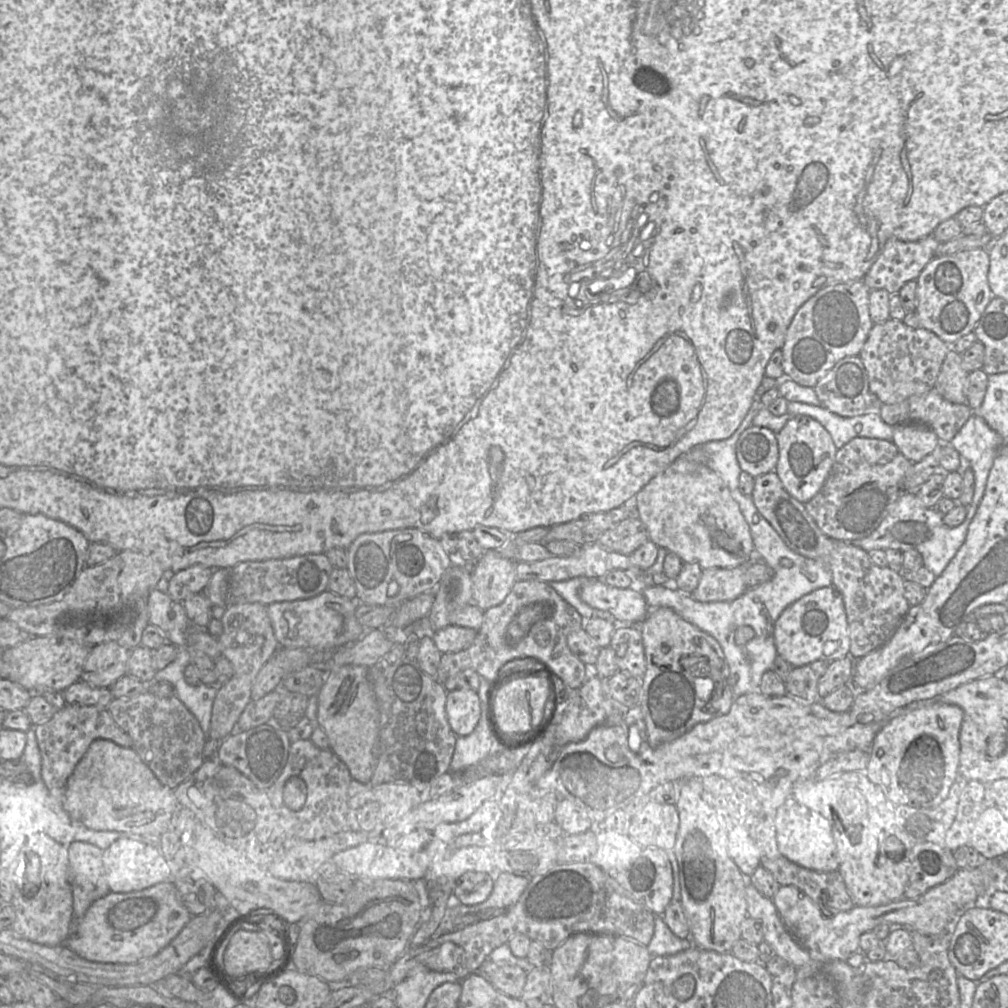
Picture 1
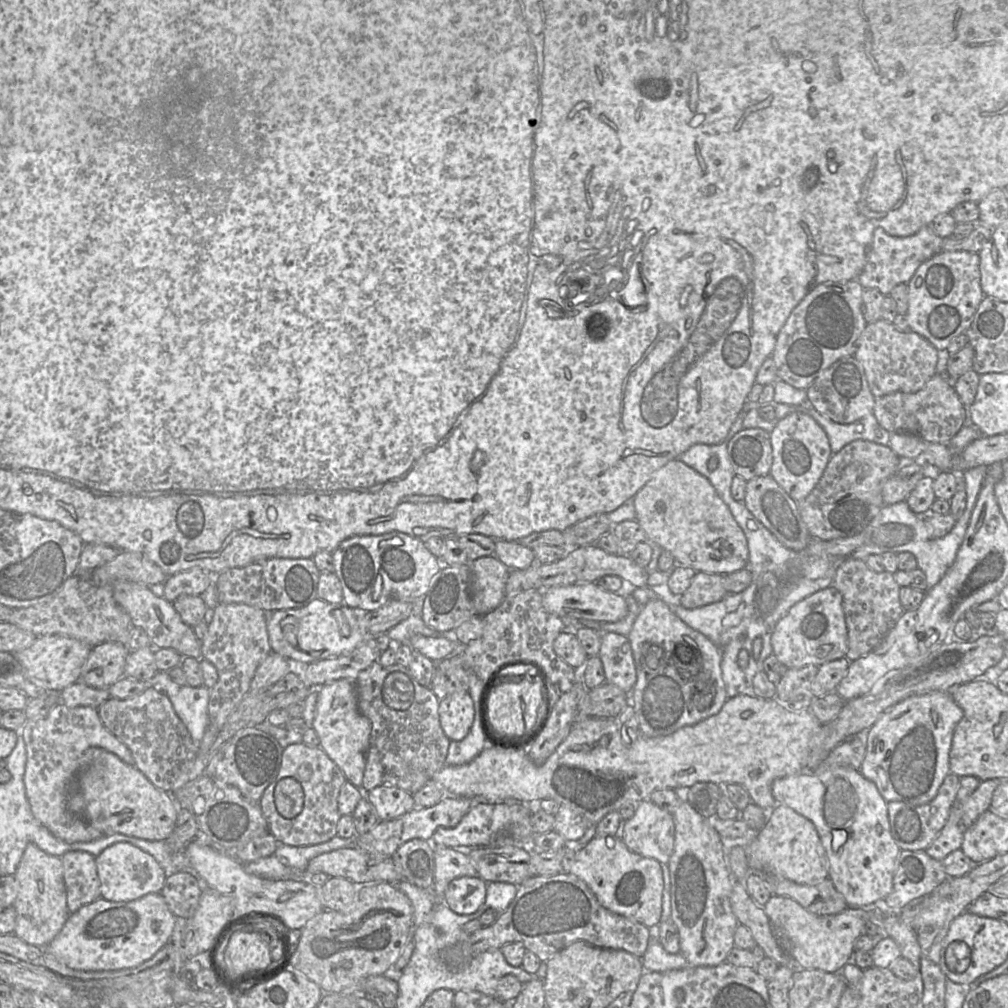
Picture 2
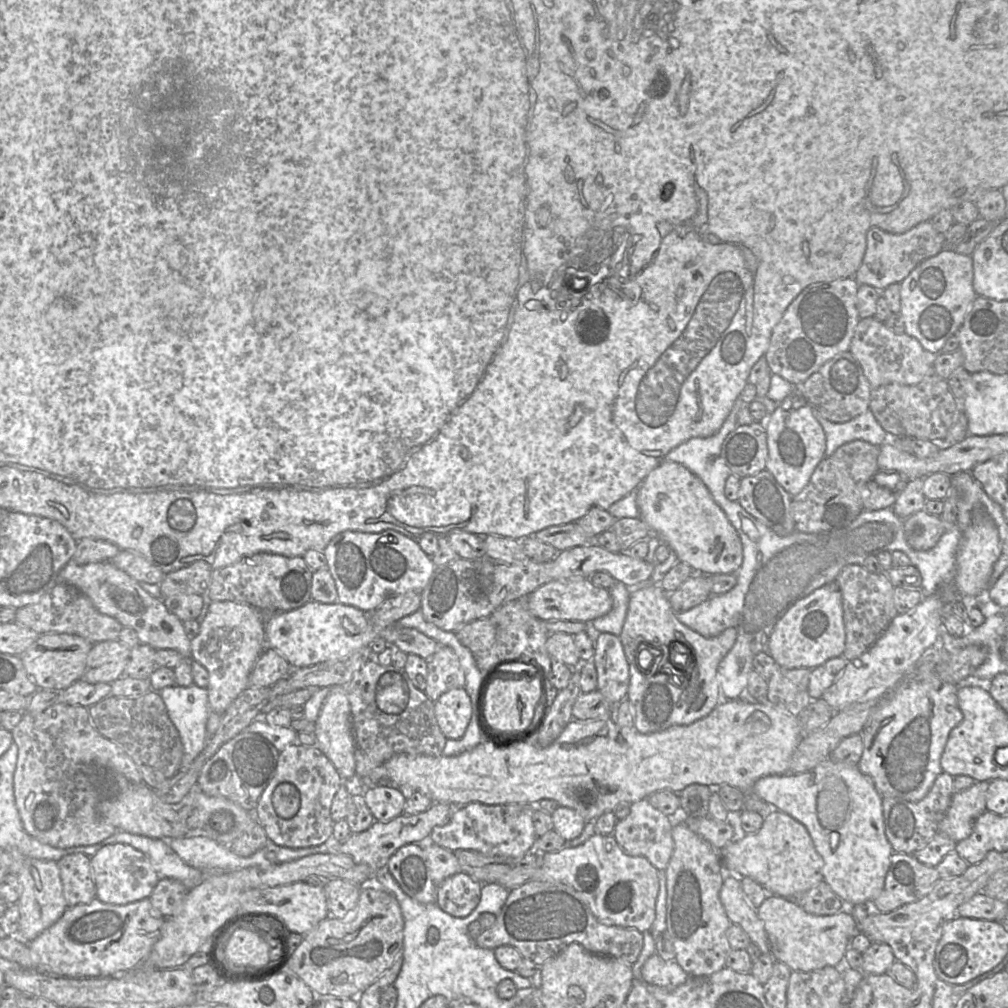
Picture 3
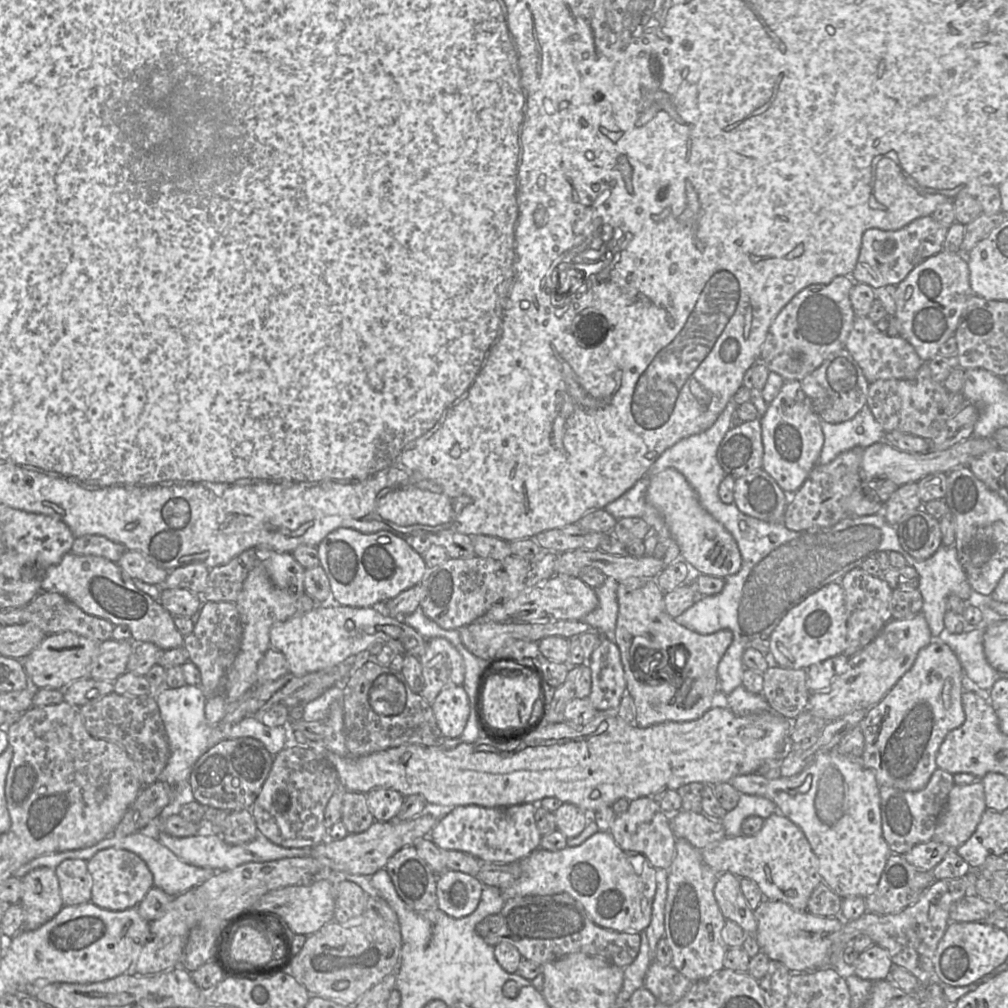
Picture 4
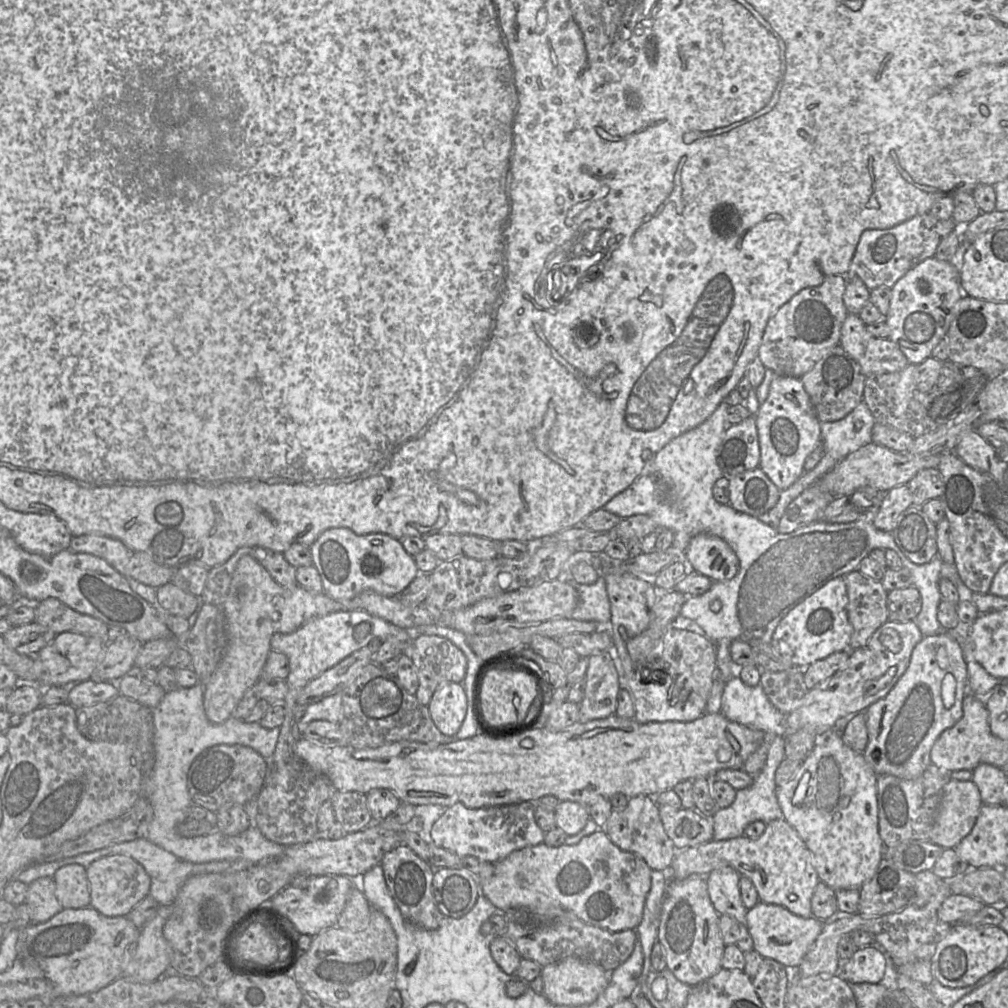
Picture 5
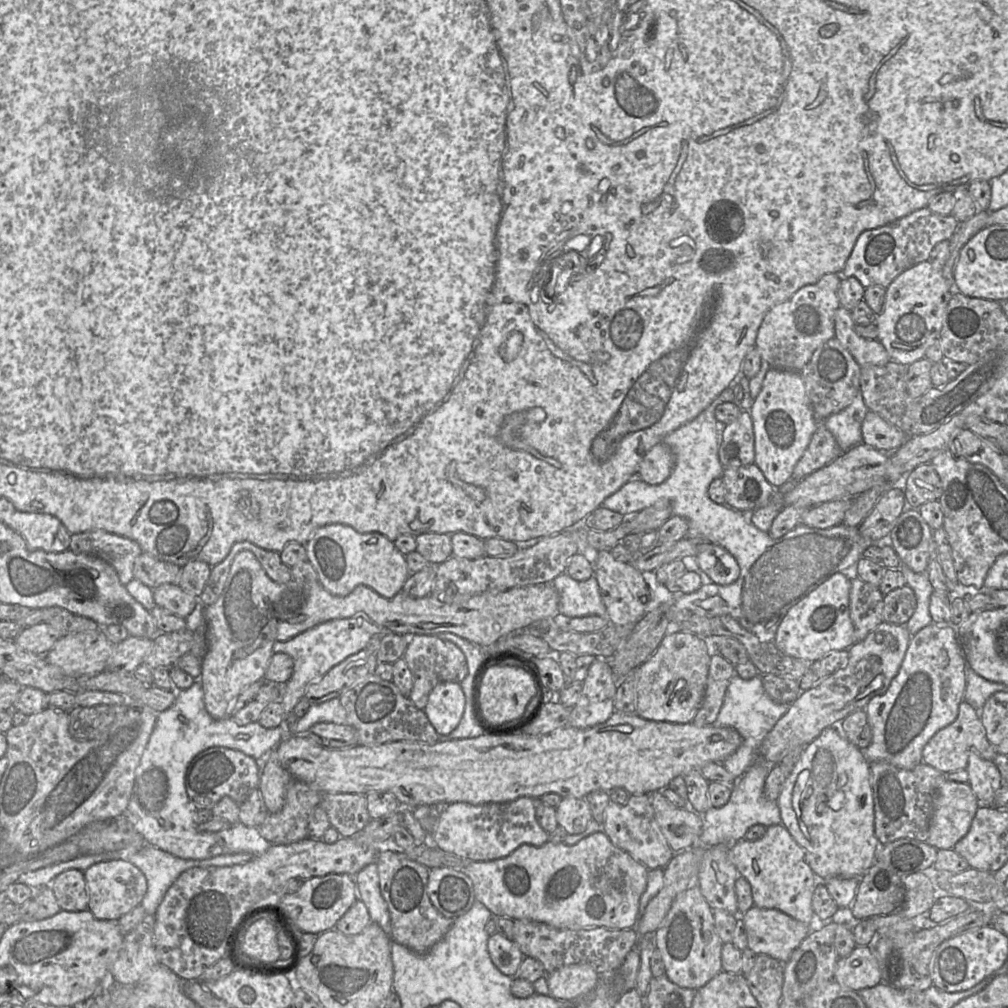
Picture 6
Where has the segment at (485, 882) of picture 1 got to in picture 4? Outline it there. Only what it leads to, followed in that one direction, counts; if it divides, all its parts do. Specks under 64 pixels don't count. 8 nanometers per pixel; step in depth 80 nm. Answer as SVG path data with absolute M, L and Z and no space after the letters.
M446 870L437 877L438 908L453 918L468 916L477 908L483 886L475 876Z

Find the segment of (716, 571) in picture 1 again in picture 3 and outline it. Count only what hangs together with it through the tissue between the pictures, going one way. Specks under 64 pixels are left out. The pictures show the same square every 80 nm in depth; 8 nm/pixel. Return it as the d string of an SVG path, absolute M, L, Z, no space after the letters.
M709 575L687 578L678 589L670 593L668 601L675 613L682 613L699 605L712 596Z

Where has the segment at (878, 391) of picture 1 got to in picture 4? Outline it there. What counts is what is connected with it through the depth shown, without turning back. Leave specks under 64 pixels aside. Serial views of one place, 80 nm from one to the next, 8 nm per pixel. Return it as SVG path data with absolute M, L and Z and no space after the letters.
M868 316L855 317L845 349L857 361L870 383L884 379L913 380L924 363L909 342L899 335L891 337L882 333Z

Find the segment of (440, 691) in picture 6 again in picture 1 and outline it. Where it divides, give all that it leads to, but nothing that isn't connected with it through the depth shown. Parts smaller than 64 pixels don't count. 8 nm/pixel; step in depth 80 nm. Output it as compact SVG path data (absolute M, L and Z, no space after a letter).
M469 689L448 692L445 711L448 723L457 737L471 734L481 718L478 693Z

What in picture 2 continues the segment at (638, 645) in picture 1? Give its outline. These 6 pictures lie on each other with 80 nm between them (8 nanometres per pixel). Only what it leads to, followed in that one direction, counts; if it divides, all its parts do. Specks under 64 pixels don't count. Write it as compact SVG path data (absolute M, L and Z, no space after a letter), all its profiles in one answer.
M614 632L602 633L598 657L603 665L605 681L631 693L637 674L628 637Z

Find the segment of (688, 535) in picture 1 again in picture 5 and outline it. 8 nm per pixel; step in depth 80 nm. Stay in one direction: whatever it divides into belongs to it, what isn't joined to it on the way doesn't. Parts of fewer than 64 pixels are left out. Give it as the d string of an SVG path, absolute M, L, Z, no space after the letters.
M700 533L689 542L685 557L696 572L713 582L730 580L739 571L739 560L733 549L723 539Z

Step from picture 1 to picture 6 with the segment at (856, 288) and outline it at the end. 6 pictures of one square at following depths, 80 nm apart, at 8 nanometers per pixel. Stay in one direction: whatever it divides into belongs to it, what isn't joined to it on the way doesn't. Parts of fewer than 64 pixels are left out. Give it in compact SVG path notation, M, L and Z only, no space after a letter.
M837 273L825 274L815 284L803 286L788 301L767 312L755 342L762 361L775 369L802 371L815 350L835 337L834 317L840 307L837 290L841 280L842 276Z

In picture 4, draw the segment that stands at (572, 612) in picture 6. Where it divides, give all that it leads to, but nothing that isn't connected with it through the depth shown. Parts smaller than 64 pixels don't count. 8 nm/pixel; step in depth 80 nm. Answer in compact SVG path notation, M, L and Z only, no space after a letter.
M606 577L601 586L594 588L598 606L579 620L587 623L591 630L610 639L615 631L618 615L617 587L615 579Z

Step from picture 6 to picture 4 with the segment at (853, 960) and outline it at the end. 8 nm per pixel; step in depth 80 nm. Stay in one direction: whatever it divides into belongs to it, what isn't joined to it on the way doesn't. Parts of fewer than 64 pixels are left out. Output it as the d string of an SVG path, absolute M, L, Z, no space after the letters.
M873 944L859 954L851 972L863 980L876 982L889 979L892 966L887 950Z

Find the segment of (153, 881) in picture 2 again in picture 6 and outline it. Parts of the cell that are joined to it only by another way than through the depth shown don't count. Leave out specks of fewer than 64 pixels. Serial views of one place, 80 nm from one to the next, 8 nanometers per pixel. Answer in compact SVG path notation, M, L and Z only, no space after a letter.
M114 859L100 861L84 872L88 889L88 907L99 920L118 921L123 915L140 905L147 891L147 880L142 871L129 861Z

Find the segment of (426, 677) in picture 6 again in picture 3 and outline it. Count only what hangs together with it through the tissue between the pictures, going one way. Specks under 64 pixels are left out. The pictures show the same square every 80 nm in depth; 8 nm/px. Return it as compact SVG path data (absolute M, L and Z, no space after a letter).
M440 646L427 661L427 685L425 694L433 702L445 692L465 687L465 673L458 656L447 646Z

